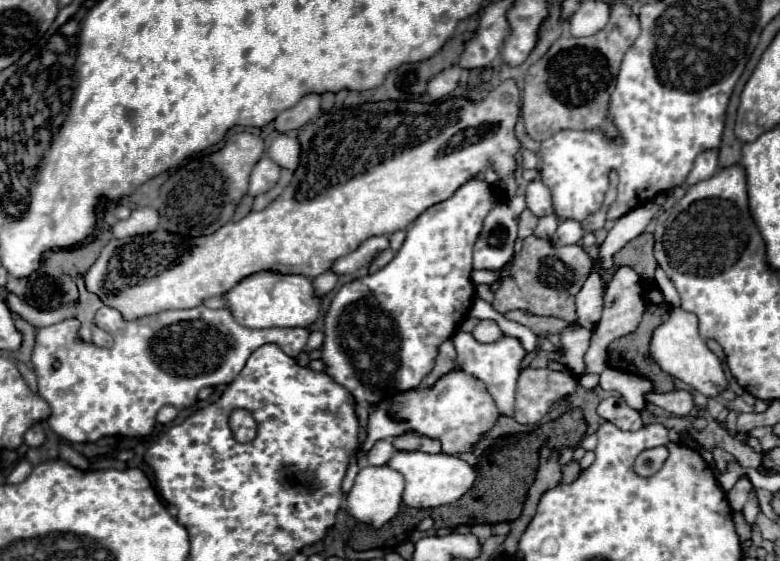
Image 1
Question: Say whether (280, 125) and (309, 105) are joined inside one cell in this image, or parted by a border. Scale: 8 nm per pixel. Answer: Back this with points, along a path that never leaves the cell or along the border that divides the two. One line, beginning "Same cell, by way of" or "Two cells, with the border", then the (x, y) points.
Same cell, by way of (298, 119)

